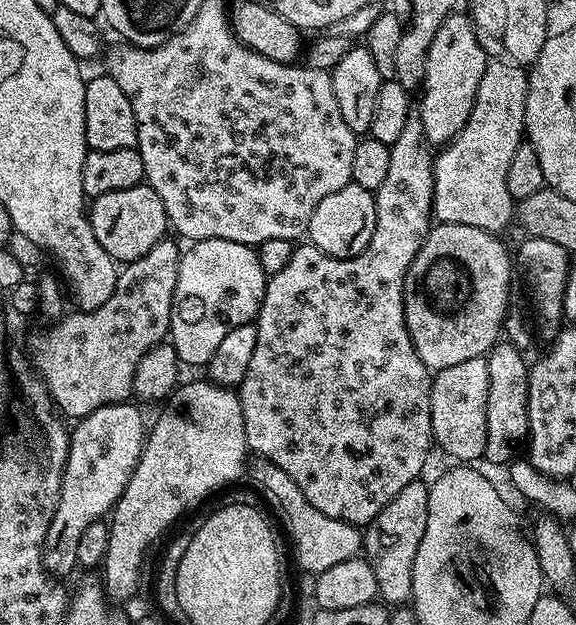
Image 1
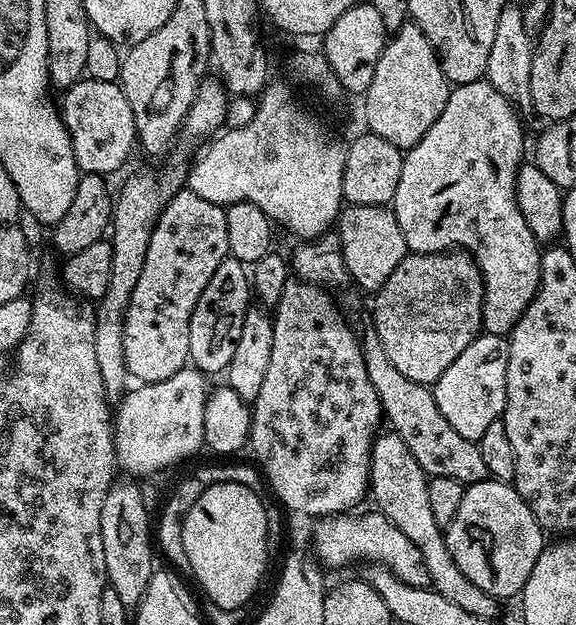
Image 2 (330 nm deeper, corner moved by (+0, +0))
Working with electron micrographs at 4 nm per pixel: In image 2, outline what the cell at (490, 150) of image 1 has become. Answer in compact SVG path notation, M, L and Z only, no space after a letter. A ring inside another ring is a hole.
M487 79L475 80L469 84L457 84L455 87L449 91L448 101L446 106L442 110L442 114L438 114L438 118L434 122L434 126L430 126L430 130L426 130L424 137L418 141L418 143L413 146L413 148L407 149L406 155L404 157L404 165L402 166L402 178L398 178L398 190L396 191L396 199L394 201L394 211L396 213L396 221L398 226L402 230L404 235L404 243L406 245L407 251L409 253L413 252L447 252L449 250L467 250L472 259L476 261L476 265L480 268L480 273L484 276L484 318L482 321L482 328L487 335L490 336L503 336L507 337L513 330L514 326L522 318L522 314L530 306L530 302L534 298L534 294L538 290L540 285L540 254L542 251L541 245L534 238L534 234L530 234L530 226L526 226L526 218L522 218L522 210L518 210L518 202L516 201L516 173L520 171L520 165L525 159L524 156L524 128L520 125L521 113L517 111L510 101L504 97L494 86L488 83Z

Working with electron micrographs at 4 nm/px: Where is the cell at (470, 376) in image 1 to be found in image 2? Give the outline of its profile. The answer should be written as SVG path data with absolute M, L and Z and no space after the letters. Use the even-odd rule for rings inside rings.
M481 334L477 336L450 366L438 377L432 393L442 410L442 418L467 440L480 441L490 422L501 419L506 406L506 366L508 365L508 340L503 336Z

